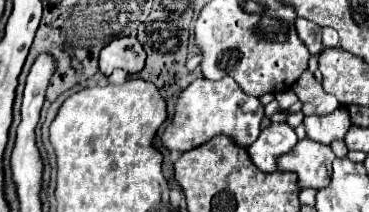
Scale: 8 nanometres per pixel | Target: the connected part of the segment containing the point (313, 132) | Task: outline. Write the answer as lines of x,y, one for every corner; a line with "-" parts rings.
344,107
336,109
330,115
304,117
304,127
306,127
308,139
324,143
324,145
330,145
336,139
344,139
344,135
350,129
350,125
352,125
350,113

